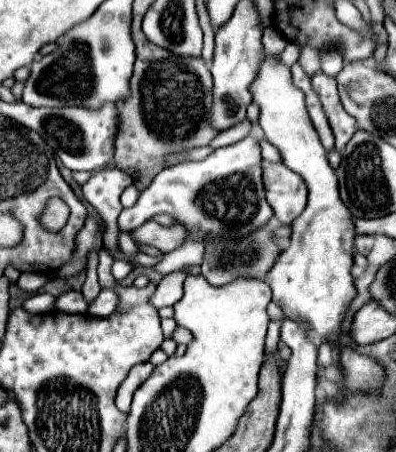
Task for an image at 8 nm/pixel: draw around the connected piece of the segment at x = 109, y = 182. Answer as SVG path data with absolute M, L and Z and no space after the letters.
M103 169L91 175L87 183L81 185L83 197L95 207L95 211L105 219L103 248L118 248L119 211L123 209L119 203L119 195L125 187L133 183L133 177L121 169Z

